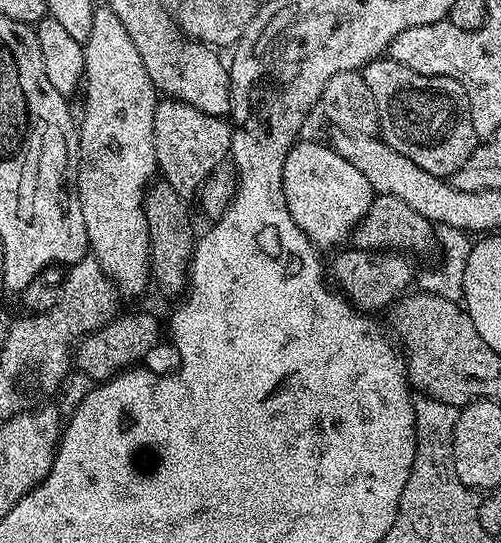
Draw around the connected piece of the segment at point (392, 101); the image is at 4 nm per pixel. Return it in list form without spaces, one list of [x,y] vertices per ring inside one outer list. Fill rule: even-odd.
[[[388,56],[365,63],[363,73],[367,88],[371,88],[371,96],[375,96],[375,104],[379,108],[381,141],[395,148],[395,152],[403,152],[407,160],[419,164],[423,172],[431,172],[437,178],[448,179],[459,168],[463,168],[467,156],[471,156],[473,149],[479,145],[479,139],[471,124],[469,101],[459,83],[447,76],[423,76],[419,72],[411,72],[411,68]]]

